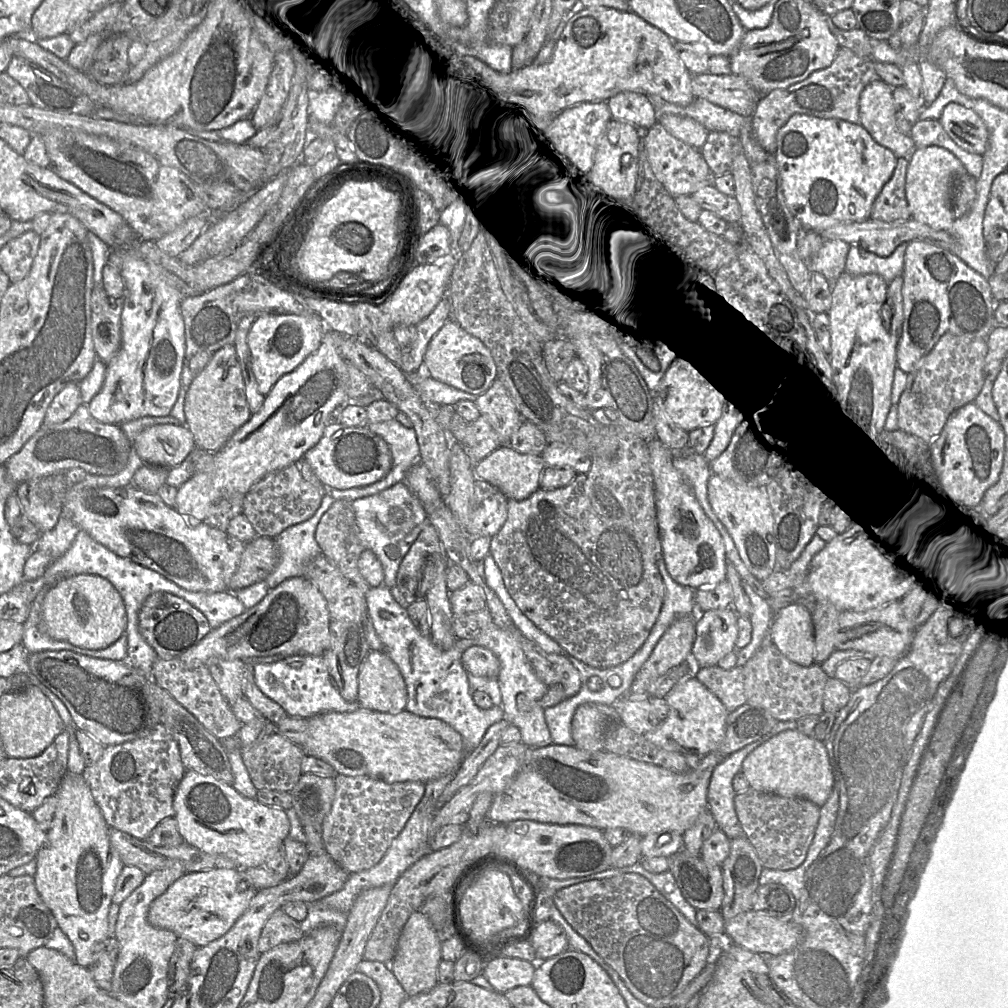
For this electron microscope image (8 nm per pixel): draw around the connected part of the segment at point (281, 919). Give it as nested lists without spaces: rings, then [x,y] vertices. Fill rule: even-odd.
[[[283,909],[276,910],[265,923],[258,942],[260,954],[274,947],[302,939],[305,933],[300,922],[288,916]]]

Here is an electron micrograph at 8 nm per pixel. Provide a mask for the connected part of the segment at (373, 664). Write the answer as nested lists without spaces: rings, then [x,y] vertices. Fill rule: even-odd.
[[[370,650],[358,675],[360,708],[398,714],[405,710],[407,688],[398,666],[384,651]]]

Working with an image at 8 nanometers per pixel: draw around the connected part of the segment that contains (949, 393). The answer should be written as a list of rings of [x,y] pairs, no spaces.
[[[951,333],[944,334],[939,341],[936,343],[936,345],[933,347],[933,349],[919,362],[919,365],[917,368],[911,372],[910,374],[907,374],[907,383],[904,391],[902,392],[900,396],[900,400],[897,404],[898,408],[898,414],[897,414],[897,425],[898,430],[901,430],[903,432],[906,432],[908,434],[911,434],[913,436],[916,436],[920,438],[925,443],[929,444],[933,439],[935,439],[942,431],[947,419],[949,416],[954,413],[956,410],[961,408],[962,406],[971,403],[975,400],[977,395],[979,394],[980,390],[982,389],[982,386],[984,384],[984,377],[983,377],[983,365],[985,357],[988,354],[988,346],[987,346],[987,339],[985,340],[968,340],[965,338],[961,338],[959,336],[956,336]]]

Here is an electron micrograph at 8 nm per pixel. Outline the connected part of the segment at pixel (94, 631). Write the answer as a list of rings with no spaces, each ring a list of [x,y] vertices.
[[[80,574],[57,581],[42,604],[41,630],[54,640],[74,646],[100,650],[126,635],[127,615],[124,601],[115,587],[105,578],[94,574]]]

